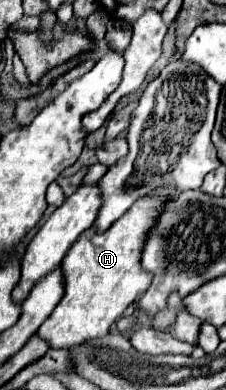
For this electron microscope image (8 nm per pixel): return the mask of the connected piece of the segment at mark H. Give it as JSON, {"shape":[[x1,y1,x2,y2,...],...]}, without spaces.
{"shape":[[168,187,152,197,142,197,124,217,106,229,106,233,94,233,94,227,90,227,76,239,62,261,64,295,48,321,38,329,38,337,42,337,48,347,68,349,72,345,80,345,82,341,104,337,122,317,124,309,150,287,152,273,146,273,140,267,142,245,146,233,160,215,164,201,172,199,176,193,178,191,174,187]]}

